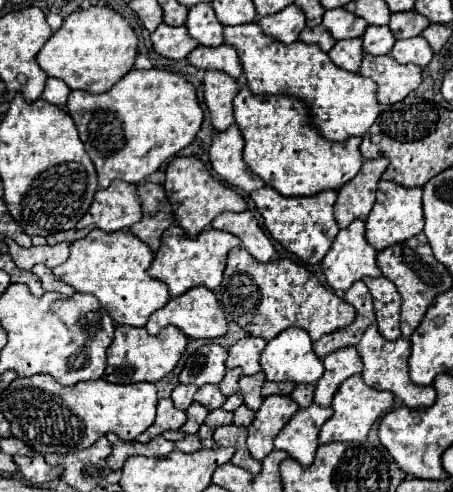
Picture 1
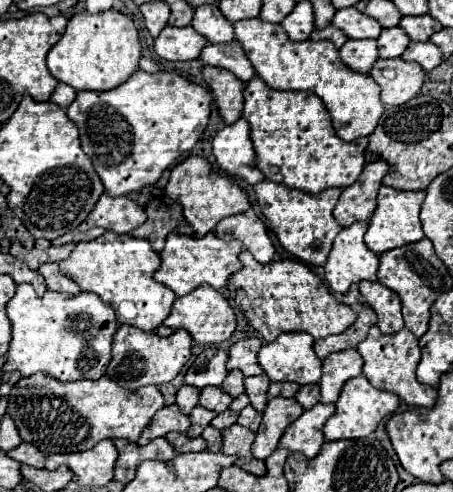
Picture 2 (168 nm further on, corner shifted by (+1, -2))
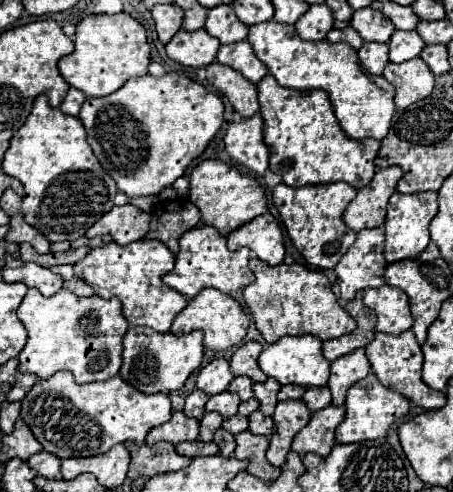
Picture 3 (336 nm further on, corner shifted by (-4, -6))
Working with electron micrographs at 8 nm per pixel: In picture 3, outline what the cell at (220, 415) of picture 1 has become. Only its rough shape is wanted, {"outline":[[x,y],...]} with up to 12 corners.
{"outline":[[243,415],[223,421],[223,429],[233,435],[245,431],[249,421]]}

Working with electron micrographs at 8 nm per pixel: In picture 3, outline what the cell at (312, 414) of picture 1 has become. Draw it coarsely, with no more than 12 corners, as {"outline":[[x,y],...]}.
{"outline":[[329,405],[311,415],[291,449],[301,457],[327,457],[345,407]]}

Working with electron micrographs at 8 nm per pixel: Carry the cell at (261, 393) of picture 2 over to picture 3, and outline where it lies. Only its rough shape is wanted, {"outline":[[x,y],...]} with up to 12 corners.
{"outline":[[277,379],[255,383],[259,411],[273,415],[281,385]]}

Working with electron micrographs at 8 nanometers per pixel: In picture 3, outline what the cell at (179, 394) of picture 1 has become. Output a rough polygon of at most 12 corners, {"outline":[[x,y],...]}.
{"outline":[[195,391],[185,399],[183,413],[201,419],[209,399],[205,391]]}

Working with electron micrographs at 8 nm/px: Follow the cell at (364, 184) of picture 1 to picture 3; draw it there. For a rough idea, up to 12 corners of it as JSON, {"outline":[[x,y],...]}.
{"outline":[[401,167],[379,169],[343,221],[355,233],[385,221]]}

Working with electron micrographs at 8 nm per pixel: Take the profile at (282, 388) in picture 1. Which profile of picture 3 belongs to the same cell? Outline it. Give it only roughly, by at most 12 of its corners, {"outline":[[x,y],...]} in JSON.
{"outline":[[283,385],[279,399],[301,399],[305,387]]}

